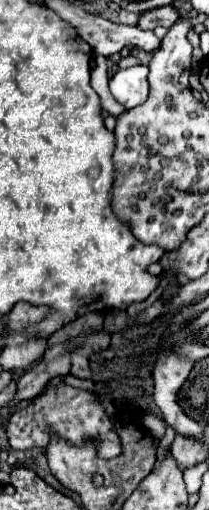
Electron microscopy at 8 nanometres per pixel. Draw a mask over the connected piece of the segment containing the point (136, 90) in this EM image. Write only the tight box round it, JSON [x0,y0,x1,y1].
[110,65,148,109]

